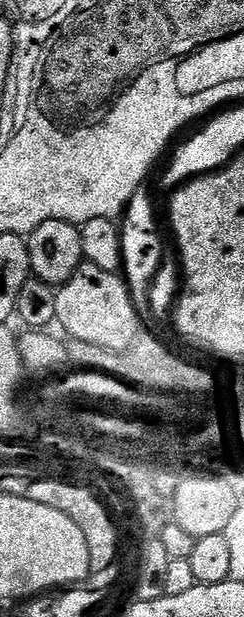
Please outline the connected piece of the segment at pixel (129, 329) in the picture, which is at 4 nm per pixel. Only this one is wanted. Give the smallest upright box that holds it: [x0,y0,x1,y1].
[54,263,139,355]

